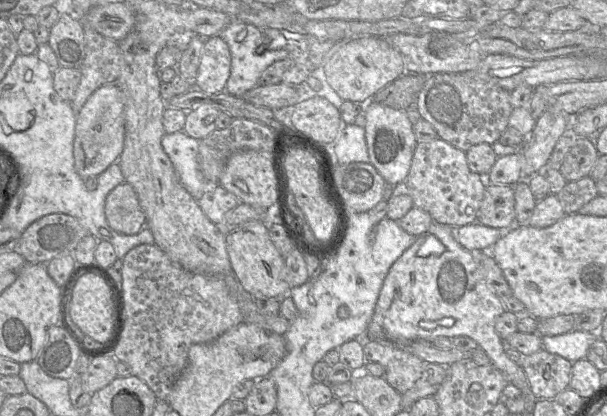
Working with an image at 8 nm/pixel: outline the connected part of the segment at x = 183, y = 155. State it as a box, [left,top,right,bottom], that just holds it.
[161,130,211,201]

